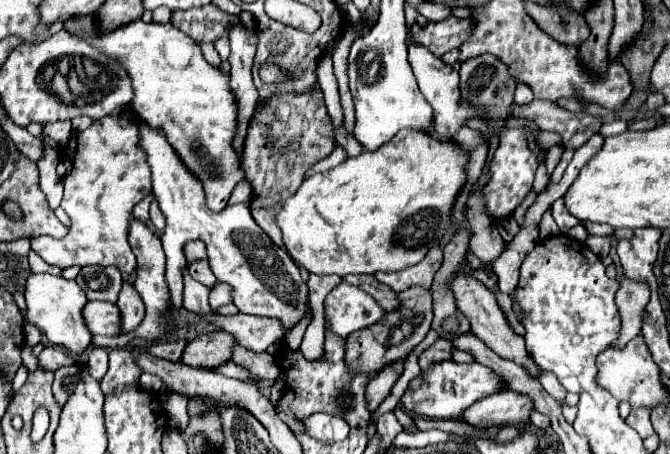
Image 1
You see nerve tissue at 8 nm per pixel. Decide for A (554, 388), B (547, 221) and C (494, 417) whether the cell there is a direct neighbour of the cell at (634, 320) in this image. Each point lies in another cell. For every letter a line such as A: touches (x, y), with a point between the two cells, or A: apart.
A: apart
B: apart
C: apart

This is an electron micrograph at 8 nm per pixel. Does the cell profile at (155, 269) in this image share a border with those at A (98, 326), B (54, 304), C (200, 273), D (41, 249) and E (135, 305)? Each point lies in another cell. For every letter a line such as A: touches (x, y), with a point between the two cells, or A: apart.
A: touches (105, 335)
B: touches (82, 351)
C: apart
D: touches (130, 245)
E: touches (144, 306)

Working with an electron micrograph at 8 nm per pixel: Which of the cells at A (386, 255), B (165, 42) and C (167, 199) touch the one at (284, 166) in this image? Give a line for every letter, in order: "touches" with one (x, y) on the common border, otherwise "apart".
A: touches (280, 211)
B: touches (242, 168)
C: touches (262, 229)

